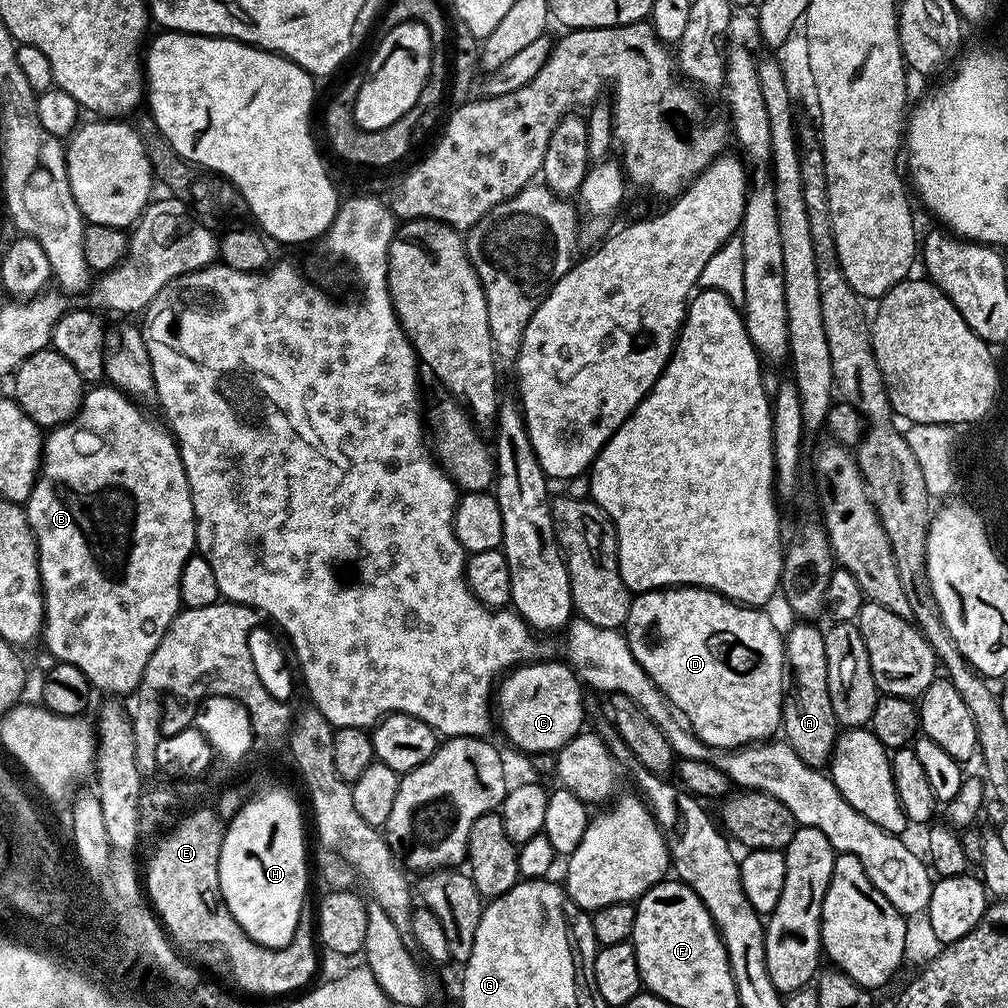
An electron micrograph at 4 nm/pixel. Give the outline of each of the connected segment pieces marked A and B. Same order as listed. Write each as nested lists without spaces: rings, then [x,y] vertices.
[[[796,622],[784,641],[784,655],[786,668],[790,673],[790,683],[784,693],[784,709],[782,710],[782,736],[787,744],[806,762],[806,766],[823,769],[832,759],[832,747],[836,744],[838,725],[834,706],[830,706],[830,686],[828,685],[828,671],[826,670],[826,646],[824,632],[816,629],[812,622]]]
[[[107,382],[89,387],[76,415],[67,424],[59,424],[43,437],[40,470],[36,473],[32,493],[26,502],[29,526],[37,544],[37,562],[40,566],[41,590],[44,595],[43,647],[53,654],[59,663],[78,666],[78,670],[86,674],[89,684],[97,693],[113,692],[116,695],[113,697],[116,698],[124,698],[120,696],[126,695],[127,692],[128,695],[135,693],[142,678],[142,670],[146,670],[146,662],[150,662],[150,654],[154,654],[158,642],[162,642],[172,620],[177,612],[181,611],[179,579],[182,578],[187,560],[197,551],[196,515],[186,470],[180,457],[180,446],[163,423],[155,424],[143,411],[147,412],[137,401]]]

